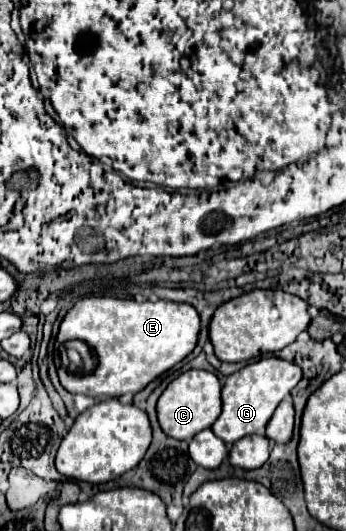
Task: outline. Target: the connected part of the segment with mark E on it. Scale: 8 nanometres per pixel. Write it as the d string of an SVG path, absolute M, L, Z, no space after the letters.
M88 296L63 318L55 340L59 380L71 394L137 394L157 376L189 356L199 340L199 312L185 302L135 302L114 296Z

